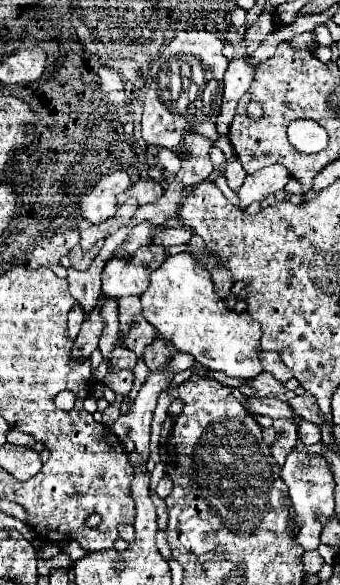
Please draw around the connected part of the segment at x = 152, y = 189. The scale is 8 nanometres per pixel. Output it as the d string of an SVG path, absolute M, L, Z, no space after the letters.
M144 178L133 183L125 192L117 195L116 198L120 205L129 198L135 198L141 206L155 202L164 192L165 190L159 182Z

